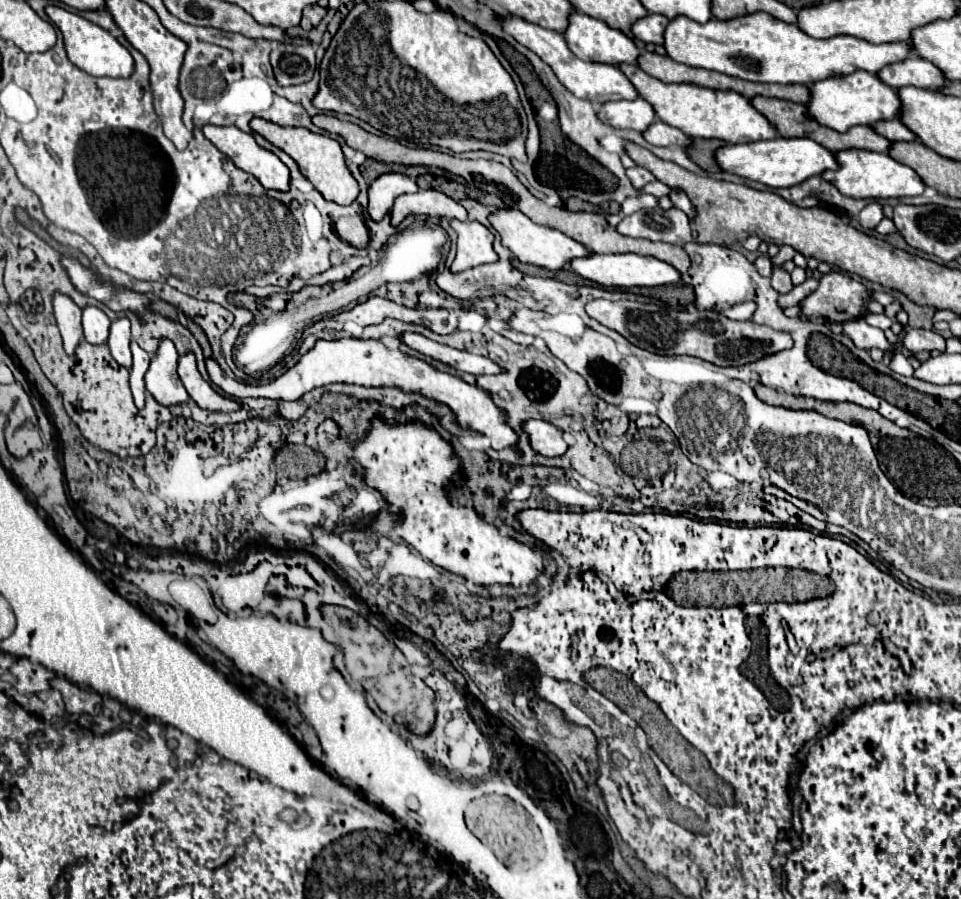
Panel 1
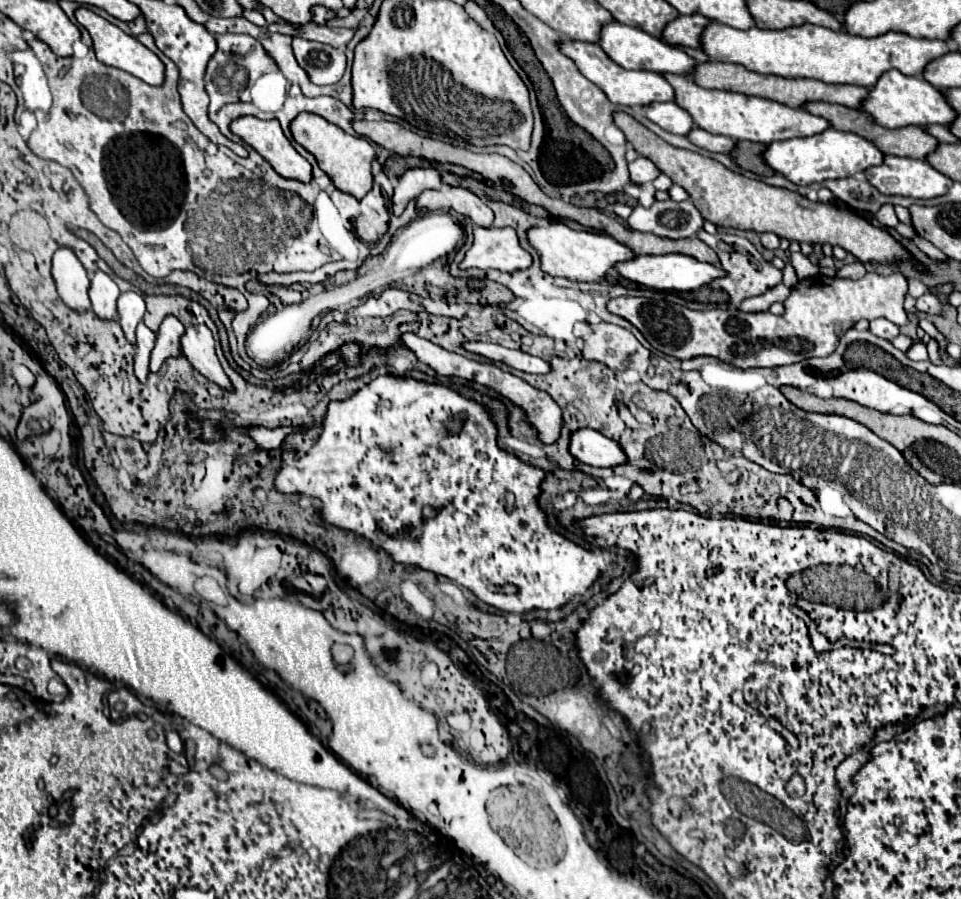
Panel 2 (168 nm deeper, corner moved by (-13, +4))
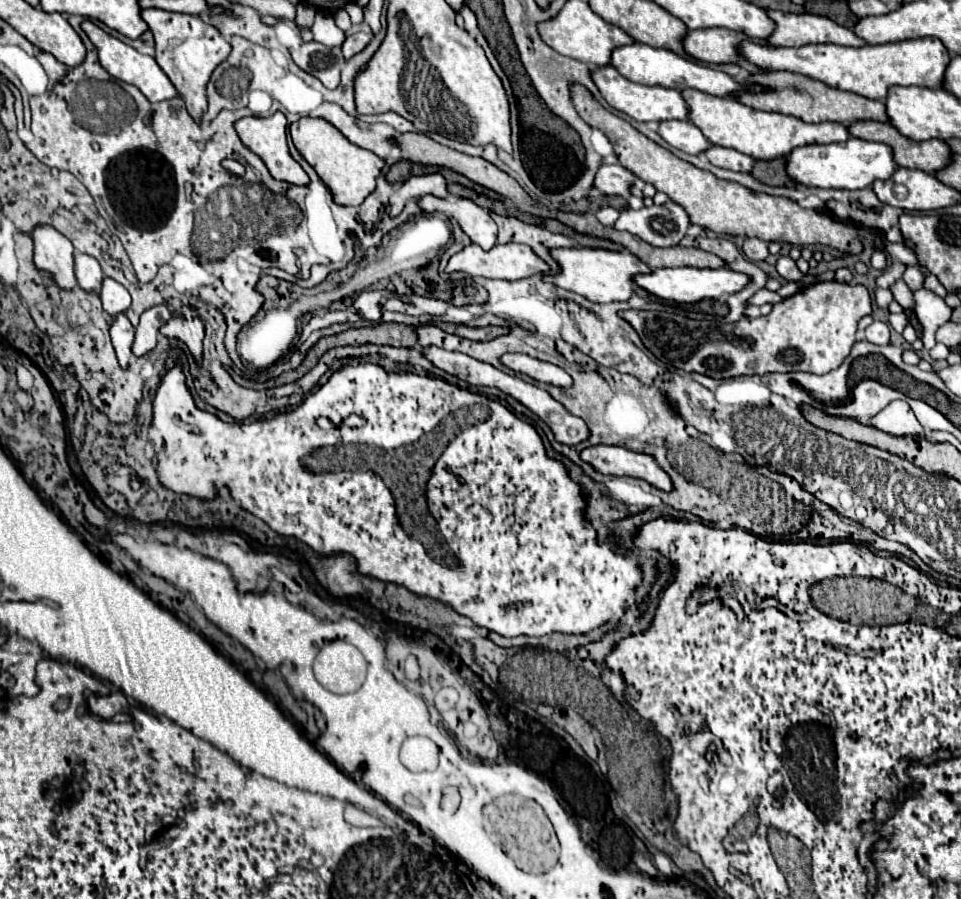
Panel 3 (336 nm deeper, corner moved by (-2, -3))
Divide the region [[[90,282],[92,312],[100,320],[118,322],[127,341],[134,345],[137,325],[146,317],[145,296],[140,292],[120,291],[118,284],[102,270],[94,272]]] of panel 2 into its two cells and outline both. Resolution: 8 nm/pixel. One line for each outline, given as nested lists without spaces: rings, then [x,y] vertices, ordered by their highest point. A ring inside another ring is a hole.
[[[102,270],[94,272],[94,276],[90,277],[90,282],[89,298],[92,312],[100,320],[118,322],[117,299],[122,294],[118,284]]]
[[[122,291],[117,299],[119,312],[118,324],[123,329],[124,336],[132,345],[136,341],[136,328],[146,317],[146,300],[142,293],[135,291]]]

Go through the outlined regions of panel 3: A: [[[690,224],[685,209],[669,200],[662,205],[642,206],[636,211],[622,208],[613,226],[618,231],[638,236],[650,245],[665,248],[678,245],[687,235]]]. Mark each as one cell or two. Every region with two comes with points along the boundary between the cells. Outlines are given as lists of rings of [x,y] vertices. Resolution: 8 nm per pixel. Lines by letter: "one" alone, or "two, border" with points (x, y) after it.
A: one

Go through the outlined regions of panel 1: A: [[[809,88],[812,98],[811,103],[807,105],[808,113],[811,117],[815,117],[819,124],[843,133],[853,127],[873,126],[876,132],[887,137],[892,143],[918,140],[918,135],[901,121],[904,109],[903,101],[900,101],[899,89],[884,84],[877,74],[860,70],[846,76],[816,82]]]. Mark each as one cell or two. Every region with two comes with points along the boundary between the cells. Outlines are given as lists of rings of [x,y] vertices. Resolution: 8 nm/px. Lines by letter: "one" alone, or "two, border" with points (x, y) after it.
A: two, border (900, 119), (888, 119), (872, 125)

